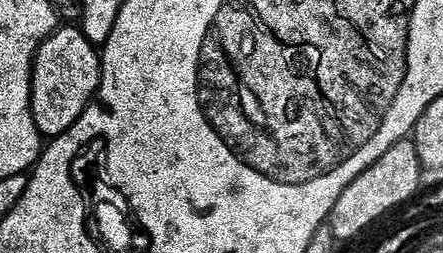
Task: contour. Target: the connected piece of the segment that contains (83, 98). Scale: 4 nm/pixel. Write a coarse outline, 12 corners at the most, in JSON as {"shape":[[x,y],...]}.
{"shape":[[61,25],[33,59],[42,136],[67,133],[101,88],[101,56]]}

